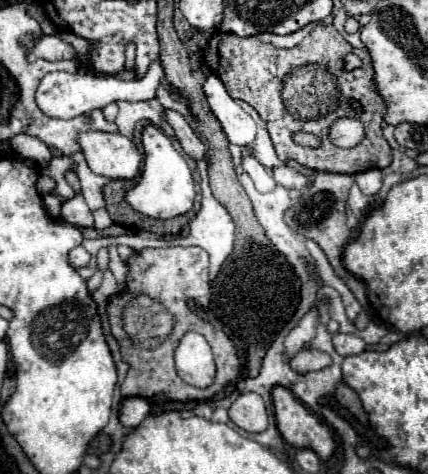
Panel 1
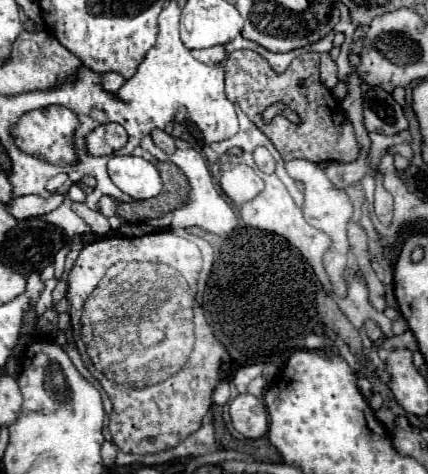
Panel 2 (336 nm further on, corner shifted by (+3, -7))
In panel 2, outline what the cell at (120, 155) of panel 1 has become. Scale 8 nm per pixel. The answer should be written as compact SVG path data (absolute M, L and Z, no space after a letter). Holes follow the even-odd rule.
M113 156L109 160L109 176L125 194L147 200L161 192L161 176L153 162L139 156Z

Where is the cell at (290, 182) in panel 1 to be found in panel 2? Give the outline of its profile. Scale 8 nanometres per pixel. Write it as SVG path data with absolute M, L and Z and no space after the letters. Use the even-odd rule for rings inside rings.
M237 164L225 170L219 178L219 184L221 184L221 190L231 198L235 206L245 204L247 200L255 198L263 190L263 180L247 164Z

